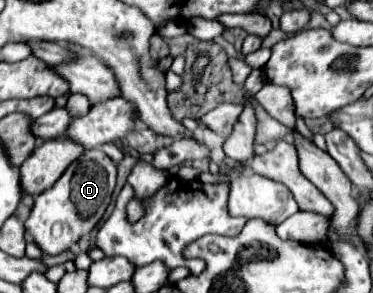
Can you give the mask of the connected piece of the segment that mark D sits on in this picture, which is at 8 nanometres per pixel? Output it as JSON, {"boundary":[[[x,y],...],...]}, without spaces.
{"boundary":[[[88,150],[76,162],[72,162],[60,180],[36,196],[34,208],[24,222],[26,232],[34,238],[36,246],[48,254],[56,256],[68,252],[70,246],[78,244],[78,240],[90,234],[100,218],[104,216],[112,192],[116,186],[116,162],[110,160],[102,150]]]}

